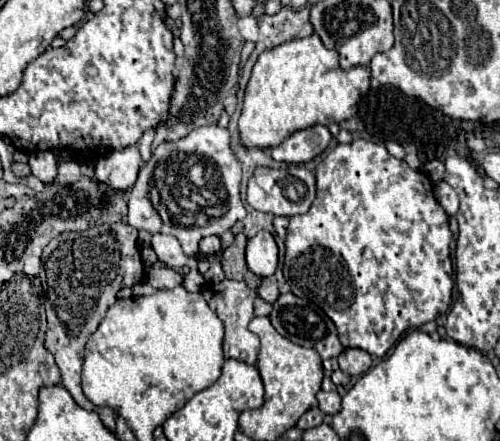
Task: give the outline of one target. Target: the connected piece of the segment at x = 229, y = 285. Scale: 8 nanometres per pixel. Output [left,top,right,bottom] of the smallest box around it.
[203,280,259,364]

